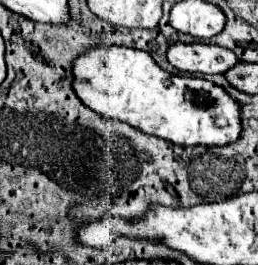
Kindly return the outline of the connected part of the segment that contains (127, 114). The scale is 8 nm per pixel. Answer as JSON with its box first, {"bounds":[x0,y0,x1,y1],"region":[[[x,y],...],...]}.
{"bounds":[72,45,240,145],"region":[[[110,45],[110,47],[90,47],[74,59],[72,63],[72,87],[78,99],[96,113],[110,119],[124,121],[148,135],[162,137],[176,145],[228,145],[240,137],[240,109],[238,103],[218,85],[200,77],[180,77],[172,75],[156,65],[156,61],[146,53],[132,47]]]}

